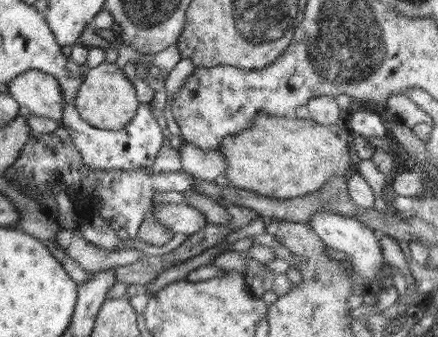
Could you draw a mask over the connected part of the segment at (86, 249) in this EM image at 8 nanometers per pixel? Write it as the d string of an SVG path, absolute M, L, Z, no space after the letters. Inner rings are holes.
M79 227L76 229L62 229L55 233L55 244L67 256L70 256L87 273L101 273L101 270L120 267L137 262L143 258L143 251L125 248L120 251L108 251L95 244L89 243Z

